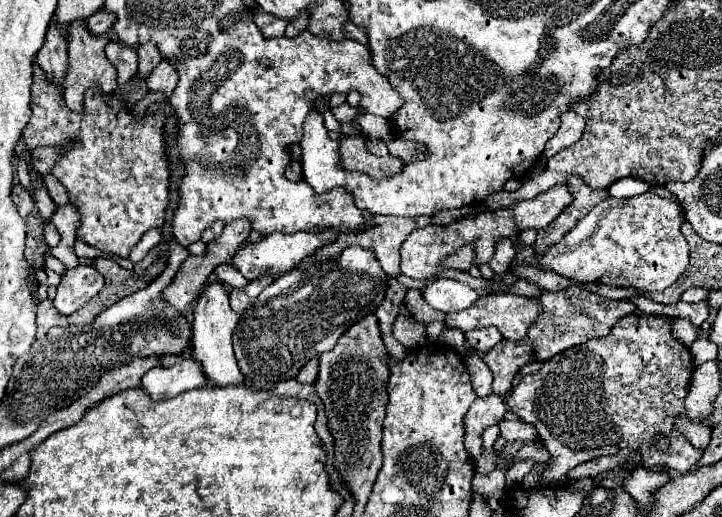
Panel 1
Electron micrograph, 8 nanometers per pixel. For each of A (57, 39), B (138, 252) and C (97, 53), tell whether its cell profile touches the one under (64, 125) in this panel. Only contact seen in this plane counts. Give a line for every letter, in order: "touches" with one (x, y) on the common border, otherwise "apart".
A: touches (46, 75)
B: touches (141, 238)
C: touches (83, 97)

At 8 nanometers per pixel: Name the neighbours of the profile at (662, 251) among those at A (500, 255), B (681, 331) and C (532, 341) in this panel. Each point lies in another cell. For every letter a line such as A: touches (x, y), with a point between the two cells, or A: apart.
A: touches (509, 262)
B: apart
C: touches (578, 281)

